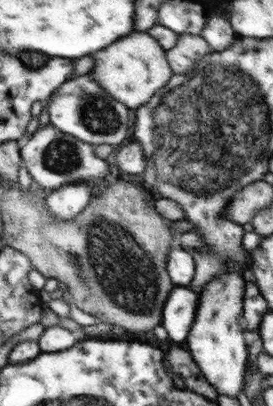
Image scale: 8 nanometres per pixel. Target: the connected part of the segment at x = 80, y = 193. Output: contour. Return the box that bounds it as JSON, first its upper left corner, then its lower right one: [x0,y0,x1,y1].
[46,183,92,221]

